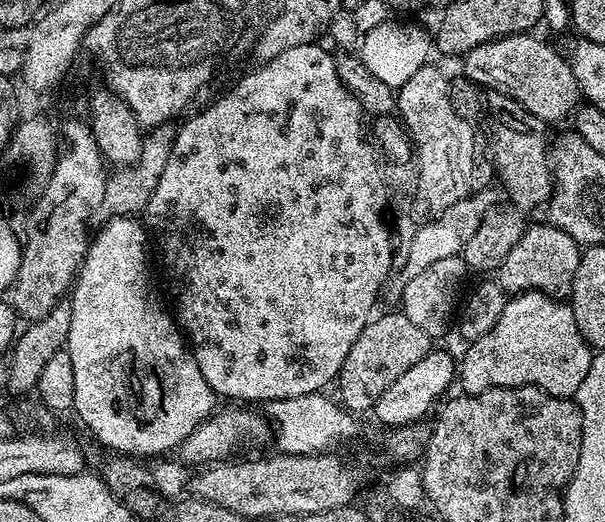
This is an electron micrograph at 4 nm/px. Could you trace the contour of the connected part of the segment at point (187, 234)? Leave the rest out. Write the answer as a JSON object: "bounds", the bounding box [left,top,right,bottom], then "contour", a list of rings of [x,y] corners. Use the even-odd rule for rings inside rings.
{"bounds":[142,44,394,404],"contour":[[[302,44],[298,48],[286,48],[282,56],[274,56],[274,60],[255,68],[257,70],[250,71],[245,78],[238,79],[213,106],[206,107],[184,127],[181,125],[177,129],[170,160],[166,160],[158,188],[154,188],[154,196],[150,196],[142,211],[142,221],[164,261],[164,274],[176,301],[179,325],[198,360],[198,368],[202,368],[202,376],[206,376],[206,384],[210,384],[221,399],[228,398],[224,400],[235,400],[240,404],[267,404],[294,396],[318,394],[328,388],[324,386],[331,382],[333,385],[340,377],[340,369],[350,348],[354,348],[354,340],[358,340],[362,328],[373,317],[372,309],[376,306],[376,298],[378,302],[385,289],[384,281],[392,270],[394,259],[394,234],[386,217],[388,191],[380,178],[375,152],[366,137],[361,99],[355,98],[342,84],[335,57],[331,53],[328,55],[320,44]]]}

